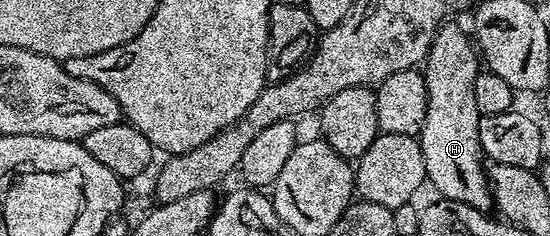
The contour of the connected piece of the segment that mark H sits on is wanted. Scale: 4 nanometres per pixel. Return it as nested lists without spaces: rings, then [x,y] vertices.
[[[455,22],[444,23],[433,38],[425,59],[427,113],[425,126],[417,139],[425,158],[426,183],[432,184],[444,200],[465,202],[465,206],[487,210],[493,201],[479,141],[480,115],[473,95],[473,82],[480,71],[481,56],[472,37],[468,33],[466,36]]]

